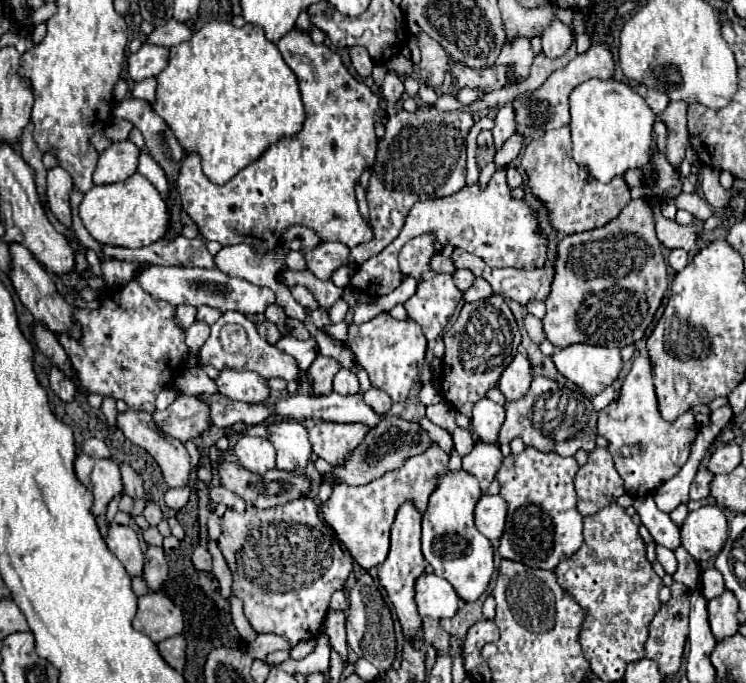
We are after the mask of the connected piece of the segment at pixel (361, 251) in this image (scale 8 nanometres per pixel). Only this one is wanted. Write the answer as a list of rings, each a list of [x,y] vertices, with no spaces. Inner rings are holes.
[[[432,107],[418,109],[414,113],[396,111],[388,115],[386,135],[378,141],[376,163],[366,189],[366,199],[370,207],[370,223],[374,229],[374,239],[368,245],[358,245],[350,249],[350,265],[356,267],[368,257],[378,255],[386,245],[390,245],[412,209],[418,201],[430,201],[440,197],[450,197],[466,185],[466,135],[474,119],[464,111],[436,111]]]

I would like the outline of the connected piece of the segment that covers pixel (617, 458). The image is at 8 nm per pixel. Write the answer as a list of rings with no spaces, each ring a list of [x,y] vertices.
[[[638,355],[632,359],[632,367],[624,377],[618,401],[598,413],[598,435],[610,441],[608,451],[614,457],[614,465],[624,481],[626,493],[632,497],[646,497],[652,495],[662,483],[672,479],[686,463],[690,445],[698,435],[698,425],[692,411],[686,411],[672,423],[660,417],[650,359]]]

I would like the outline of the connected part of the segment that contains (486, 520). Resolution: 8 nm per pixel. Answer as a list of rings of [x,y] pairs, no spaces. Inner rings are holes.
[[[482,495],[476,505],[476,527],[478,531],[498,547],[506,523],[506,501],[500,495]]]

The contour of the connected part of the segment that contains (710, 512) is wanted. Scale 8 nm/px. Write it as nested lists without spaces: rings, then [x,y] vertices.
[[[706,505],[688,513],[680,527],[682,547],[696,559],[708,561],[720,553],[728,539],[728,523],[720,507]]]

